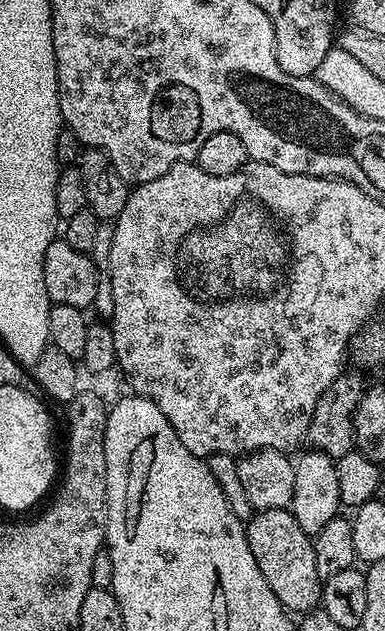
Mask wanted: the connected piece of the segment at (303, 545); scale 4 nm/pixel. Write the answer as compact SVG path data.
M264 508L256 511L245 527L249 550L253 550L253 558L277 602L291 614L316 611L323 599L323 589L317 574L315 545L312 537L301 530L295 515L286 508Z

